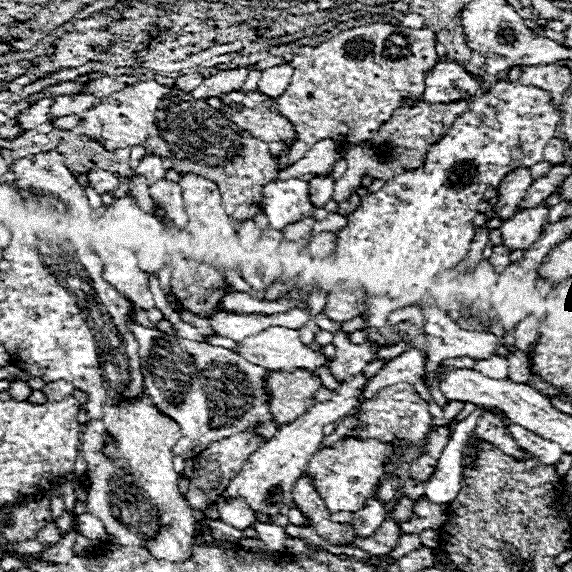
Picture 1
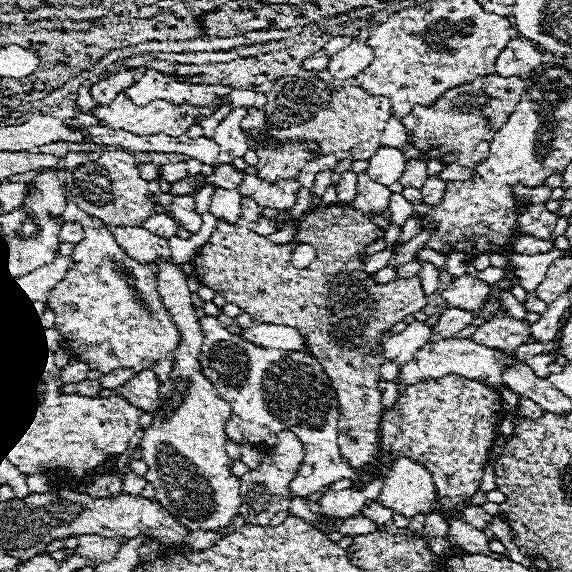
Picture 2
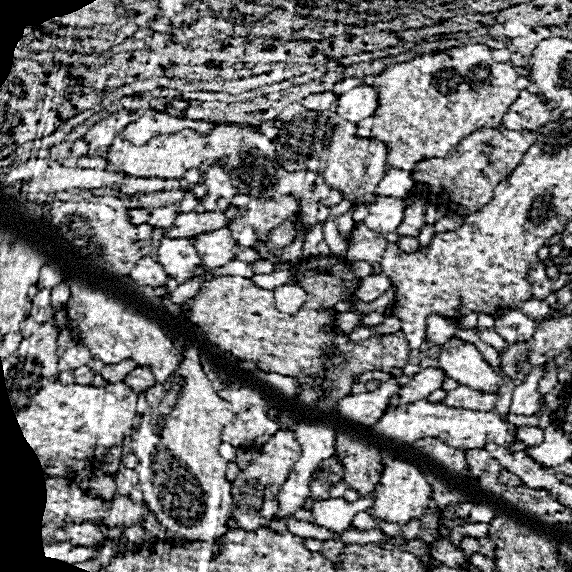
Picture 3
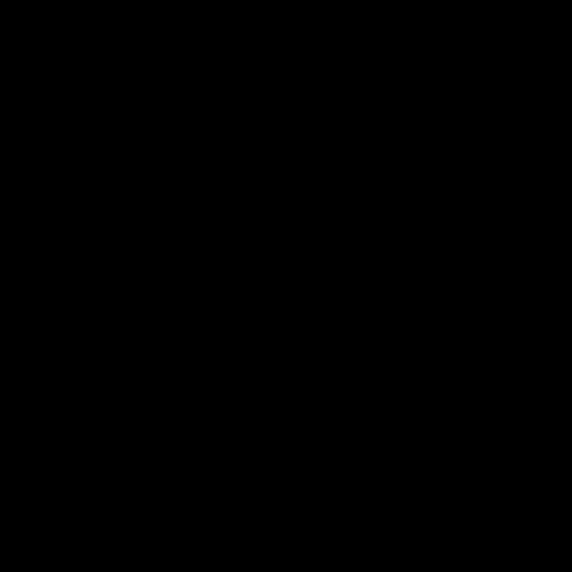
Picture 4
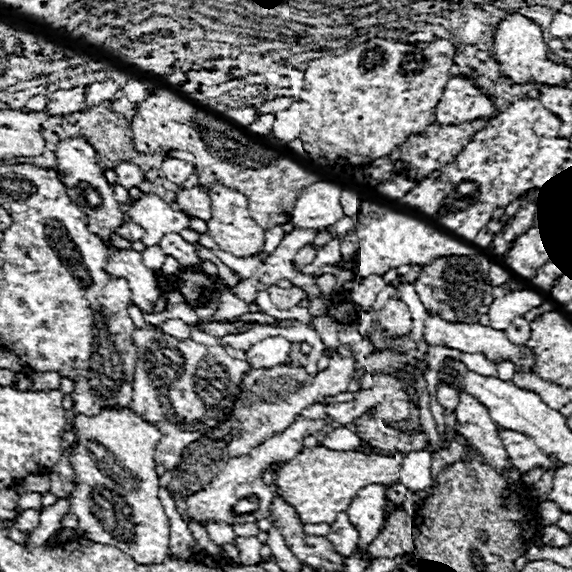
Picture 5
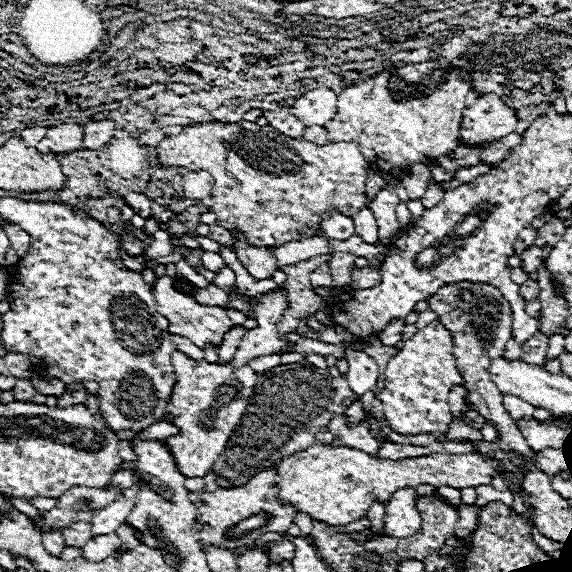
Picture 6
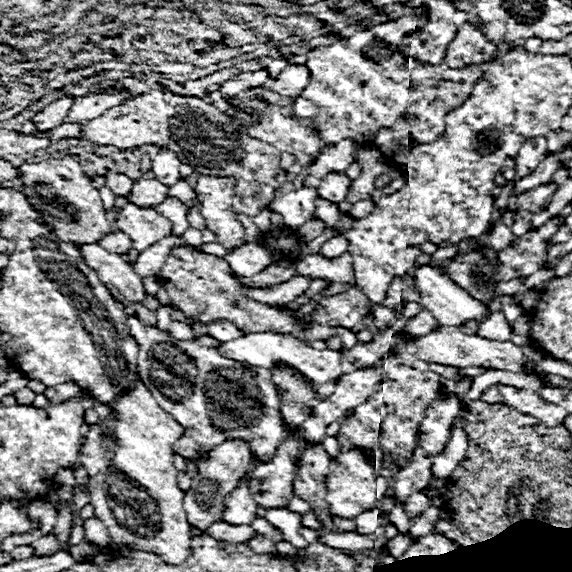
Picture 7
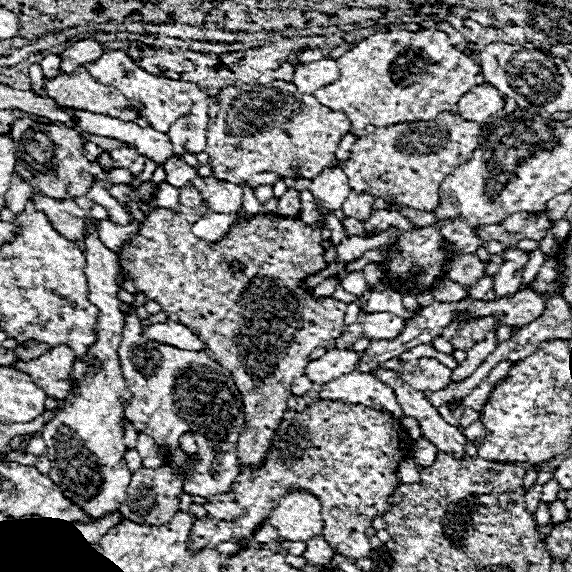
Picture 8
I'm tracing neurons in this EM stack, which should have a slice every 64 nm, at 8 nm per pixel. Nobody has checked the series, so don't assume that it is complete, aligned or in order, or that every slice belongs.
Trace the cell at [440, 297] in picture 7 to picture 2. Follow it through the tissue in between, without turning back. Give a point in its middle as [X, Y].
[464, 293]

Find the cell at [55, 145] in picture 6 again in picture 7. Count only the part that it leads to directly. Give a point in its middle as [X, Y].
[53, 115]

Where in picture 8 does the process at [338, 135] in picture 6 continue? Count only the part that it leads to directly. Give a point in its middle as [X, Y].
[392, 77]

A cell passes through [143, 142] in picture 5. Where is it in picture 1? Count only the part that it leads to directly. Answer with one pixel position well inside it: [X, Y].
[198, 140]

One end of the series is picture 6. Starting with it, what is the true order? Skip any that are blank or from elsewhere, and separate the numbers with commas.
6, 5, 1, 7, 3, 2, 8

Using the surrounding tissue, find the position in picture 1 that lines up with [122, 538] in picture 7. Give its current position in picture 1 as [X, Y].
[118, 534]

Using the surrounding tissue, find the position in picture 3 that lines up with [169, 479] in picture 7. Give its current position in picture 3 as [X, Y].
[219, 469]

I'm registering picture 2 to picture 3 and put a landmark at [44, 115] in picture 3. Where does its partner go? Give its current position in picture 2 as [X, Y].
[46, 84]

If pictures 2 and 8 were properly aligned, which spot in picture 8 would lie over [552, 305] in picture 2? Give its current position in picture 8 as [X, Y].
[471, 355]

